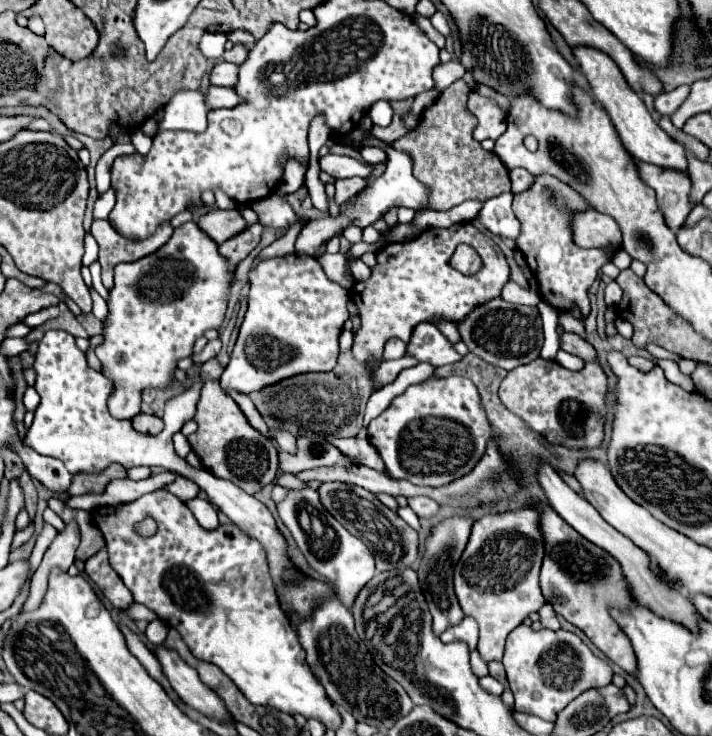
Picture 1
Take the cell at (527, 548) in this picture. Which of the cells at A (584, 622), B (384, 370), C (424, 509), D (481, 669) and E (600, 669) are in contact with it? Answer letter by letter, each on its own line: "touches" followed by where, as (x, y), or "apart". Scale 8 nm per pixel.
A: touches (543, 555)
B: apart
C: apart
D: touches (481, 657)
E: touches (506, 640)

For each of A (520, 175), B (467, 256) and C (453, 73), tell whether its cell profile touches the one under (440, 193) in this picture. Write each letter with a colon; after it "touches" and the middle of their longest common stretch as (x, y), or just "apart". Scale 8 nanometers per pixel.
A: touches (510, 181)
B: apart
C: touches (451, 84)

